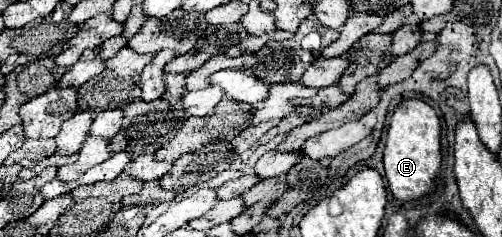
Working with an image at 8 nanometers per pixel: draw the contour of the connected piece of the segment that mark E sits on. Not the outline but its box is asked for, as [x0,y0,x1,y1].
[384,100,440,200]

